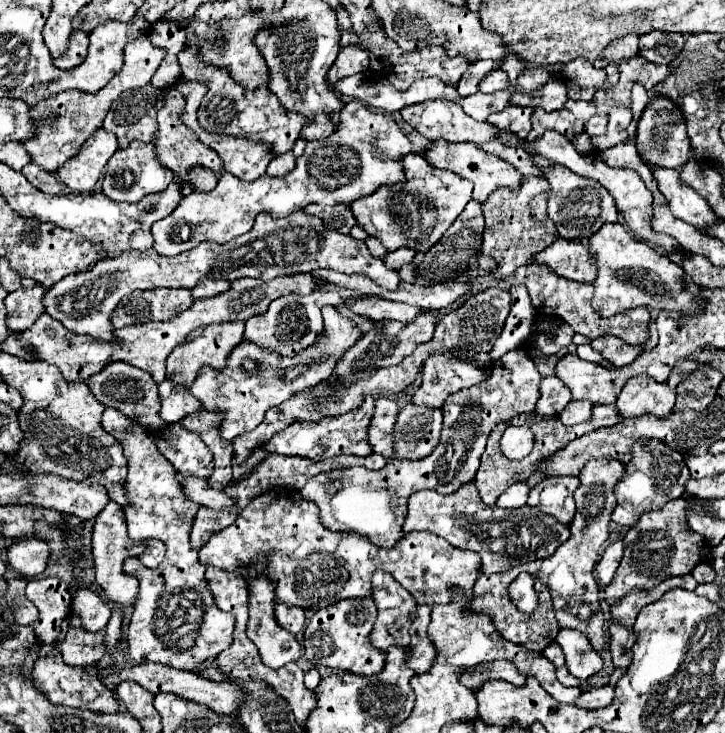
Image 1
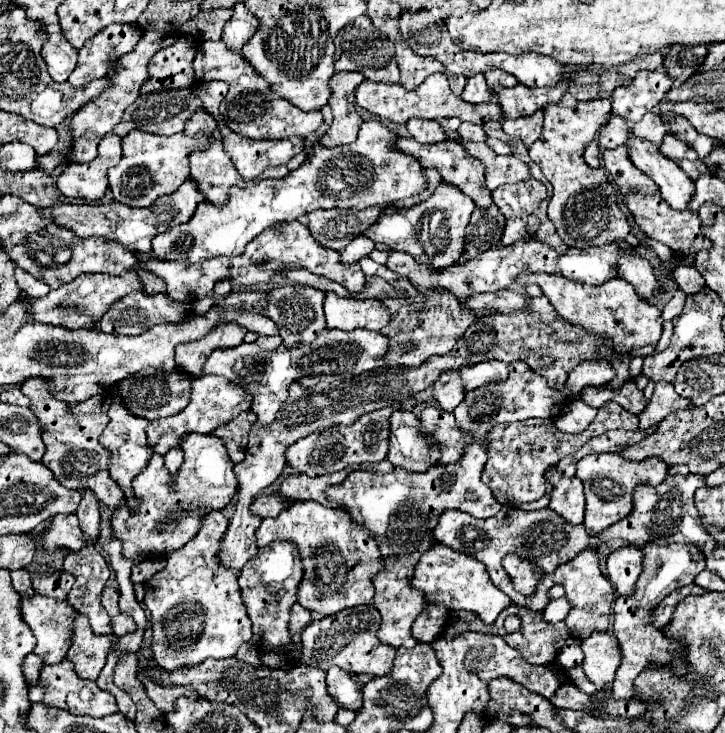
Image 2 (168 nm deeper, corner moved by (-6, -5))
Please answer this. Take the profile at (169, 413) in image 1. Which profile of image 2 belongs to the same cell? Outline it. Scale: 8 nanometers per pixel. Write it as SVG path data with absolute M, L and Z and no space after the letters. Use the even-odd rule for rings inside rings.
M198 376L192 380L192 400L190 404L178 412L176 416L170 418L162 418L162 420L152 420L146 428L148 434L148 444L154 452L158 454L166 454L172 448L180 448L182 440L186 434L212 434L218 426L232 422L240 412L250 410L252 404L252 396L250 392L246 392L244 388L230 384L228 380L224 380L222 376Z

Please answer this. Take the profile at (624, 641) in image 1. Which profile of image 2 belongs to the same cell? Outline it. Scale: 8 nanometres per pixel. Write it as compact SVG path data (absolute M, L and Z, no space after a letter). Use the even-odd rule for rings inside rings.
M648 544L644 546L644 572L636 582L636 592L632 596L620 596L614 602L614 636L622 648L622 664L614 680L614 698L634 698L636 676L648 666L670 666L678 676L688 672L688 650L684 640L672 640L652 624L652 608L664 600L672 590L694 584L694 578L706 568L704 554L694 544Z

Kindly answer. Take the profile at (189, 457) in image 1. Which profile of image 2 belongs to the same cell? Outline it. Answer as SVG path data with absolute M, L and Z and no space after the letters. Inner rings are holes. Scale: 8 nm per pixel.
M188 434L184 438L184 448L186 448L184 462L182 462L180 470L176 472L174 486L170 486L170 484L140 484L140 476L138 476L138 482L132 482L132 492L136 494L136 500L140 500L140 508L136 508L136 512L128 512L128 504L124 504L124 506L114 510L112 532L114 532L114 536L118 536L124 542L124 556L126 558L134 560L140 556L140 552L154 554L156 552L154 546L158 546L158 556L164 556L168 552L182 548L200 530L200 518L204 518L206 512L224 510L230 504L234 492L238 490L234 462L230 460L230 456L226 452L226 444L222 438L204 436L204 434Z

